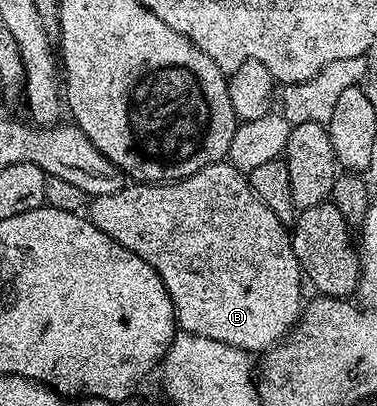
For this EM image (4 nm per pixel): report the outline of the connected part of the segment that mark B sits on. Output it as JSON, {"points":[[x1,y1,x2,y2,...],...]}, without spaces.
{"points":[[230,161,213,163,187,178,173,183,152,185,132,182,130,185,124,185,117,193,96,195,89,203,89,218,93,225,97,225,97,229,101,229,101,233,113,237,113,241,117,241,125,249,137,253,137,257,144,259,159,274,175,306,175,322,179,331,209,337,213,341,221,341,225,345,240,347,248,353,256,353,255,351,263,353,274,347,275,344,286,340,300,320,299,279,301,283,301,272,297,257,291,248,291,236,288,228,281,221,277,221,277,217,273,217,273,209,269,209,269,205,262,203,253,193,248,176,237,170]]}

